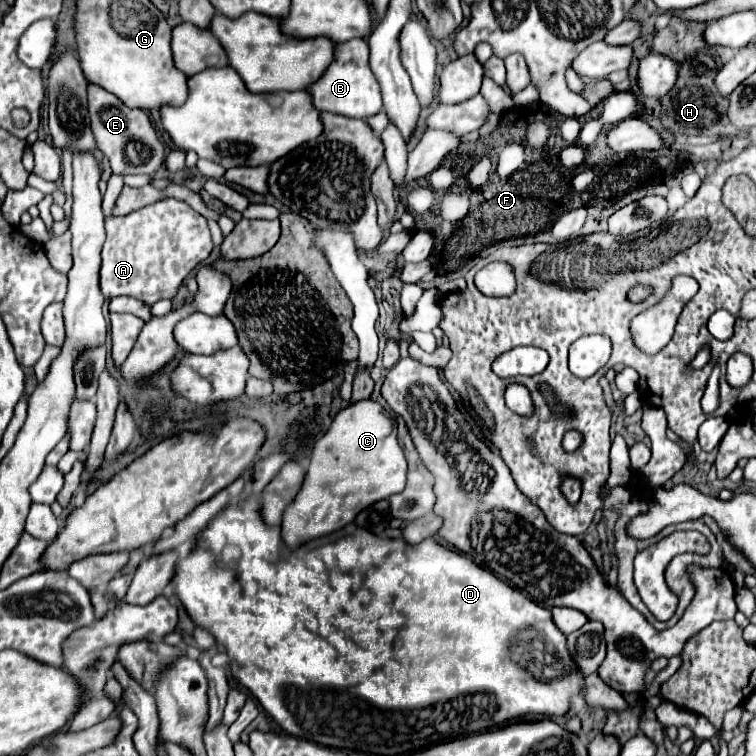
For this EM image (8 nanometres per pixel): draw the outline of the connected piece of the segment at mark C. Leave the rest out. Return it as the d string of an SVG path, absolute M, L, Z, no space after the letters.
M371 399L357 401L337 413L329 431L313 447L305 481L283 513L281 535L289 549L343 529L371 503L403 491L407 461L395 433L395 421L385 417L385 409Z

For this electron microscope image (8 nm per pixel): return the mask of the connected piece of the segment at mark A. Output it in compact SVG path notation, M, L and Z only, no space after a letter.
M173 197L159 199L123 217L105 217L105 231L107 231L107 239L101 251L101 293L105 299L127 295L147 305L153 305L159 299L171 299L181 287L183 279L199 263L203 263L213 249L207 219L197 211L193 211L185 201Z

